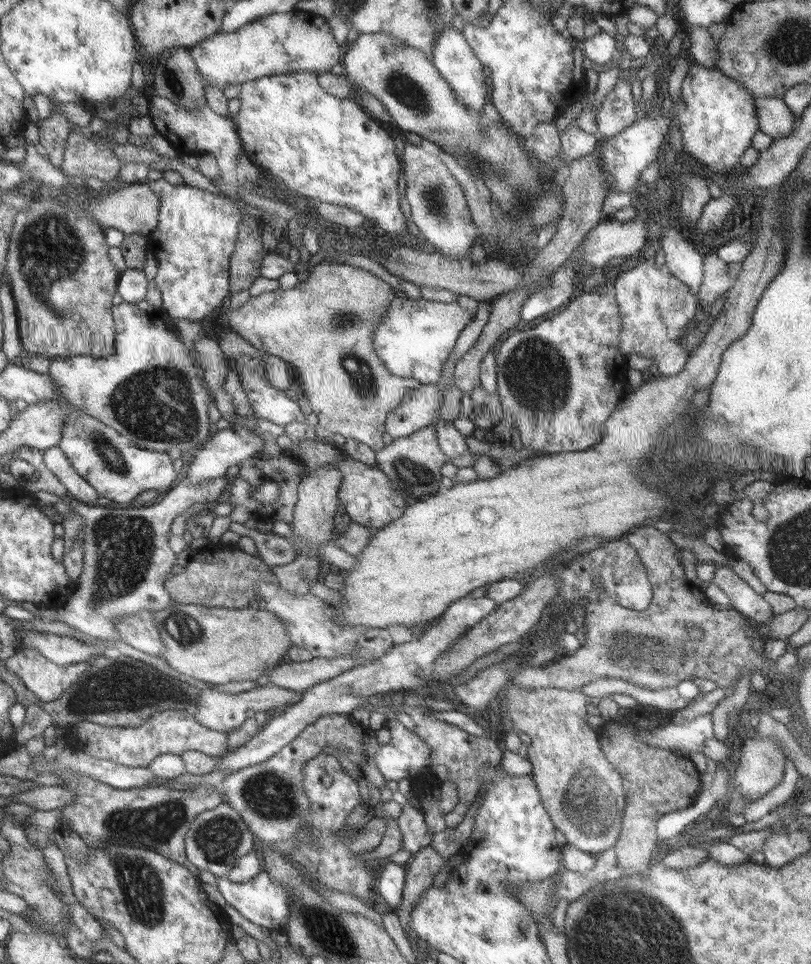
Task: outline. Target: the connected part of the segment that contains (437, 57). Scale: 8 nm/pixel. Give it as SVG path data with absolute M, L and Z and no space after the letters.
M444 28L438 32L436 44L432 48L432 58L434 68L438 74L448 81L450 88L454 88L454 94L458 100L472 112L482 112L482 106L486 104L486 76L484 75L484 65L470 48L464 33L456 28Z

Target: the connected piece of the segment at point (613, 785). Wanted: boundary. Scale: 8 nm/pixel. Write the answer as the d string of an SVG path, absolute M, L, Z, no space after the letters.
M509 682L506 686L505 700L506 714L508 714L508 718L510 718L512 724L514 724L513 731L516 733L525 732L531 738L531 744L527 746L527 756L533 766L531 775L534 778L534 782L537 784L538 793L540 793L542 798L542 804L548 809L556 828L566 837L567 844L594 856L599 856L603 851L606 852L610 849L614 849L621 830L620 820L622 820L623 817L624 807L628 805L628 802L626 802L626 794L628 794L628 792L626 792L624 788L622 777L614 770L612 764L608 762L605 753L602 752L601 733L593 730L586 721L586 714L588 714L588 711L586 711L587 704L589 704L588 702L592 702L592 700L590 700L586 694L582 694L581 690L570 692L566 689L559 688L524 689L524 687L520 687L520 685L516 685L516 683L512 682Z

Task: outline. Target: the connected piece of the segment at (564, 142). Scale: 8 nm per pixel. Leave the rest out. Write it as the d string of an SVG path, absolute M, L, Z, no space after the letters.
M574 124L568 125L562 131L560 140L561 152L558 156L568 166L572 160L583 158L586 154L593 152L599 142L599 137L586 133Z

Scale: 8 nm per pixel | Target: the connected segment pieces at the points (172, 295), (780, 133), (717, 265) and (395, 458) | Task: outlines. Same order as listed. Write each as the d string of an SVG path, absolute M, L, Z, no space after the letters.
M166 179L146 181L160 197L158 226L148 234L148 247L158 259L158 272L153 278L163 300L162 309L174 320L200 321L228 296L228 260L237 250L244 213L230 198L190 185L170 184Z
M754 96L758 116L758 128L773 139L788 137L794 128L794 113L780 97Z
M707 253L704 256L704 278L698 291L702 308L708 309L734 286L734 279L730 276L728 266L729 264L720 259L716 253Z
M435 429L420 430L408 437L394 439L390 445L376 451L377 468L390 480L398 493L403 493L409 501L424 501L438 493L440 468L446 462Z

